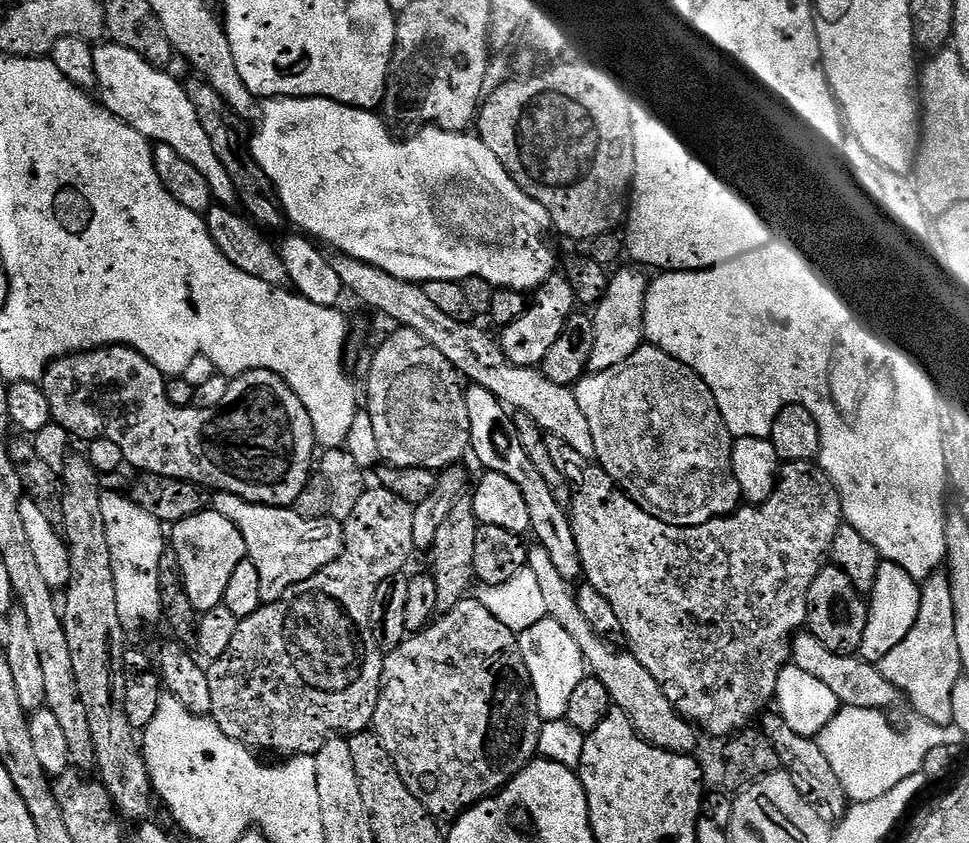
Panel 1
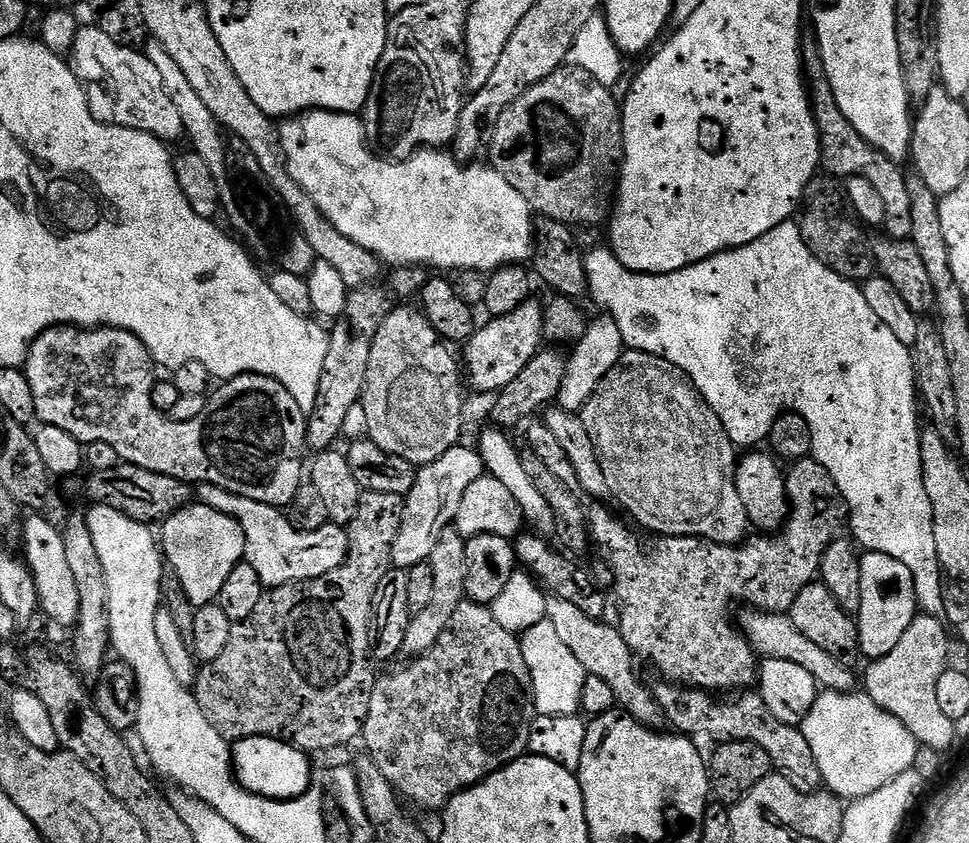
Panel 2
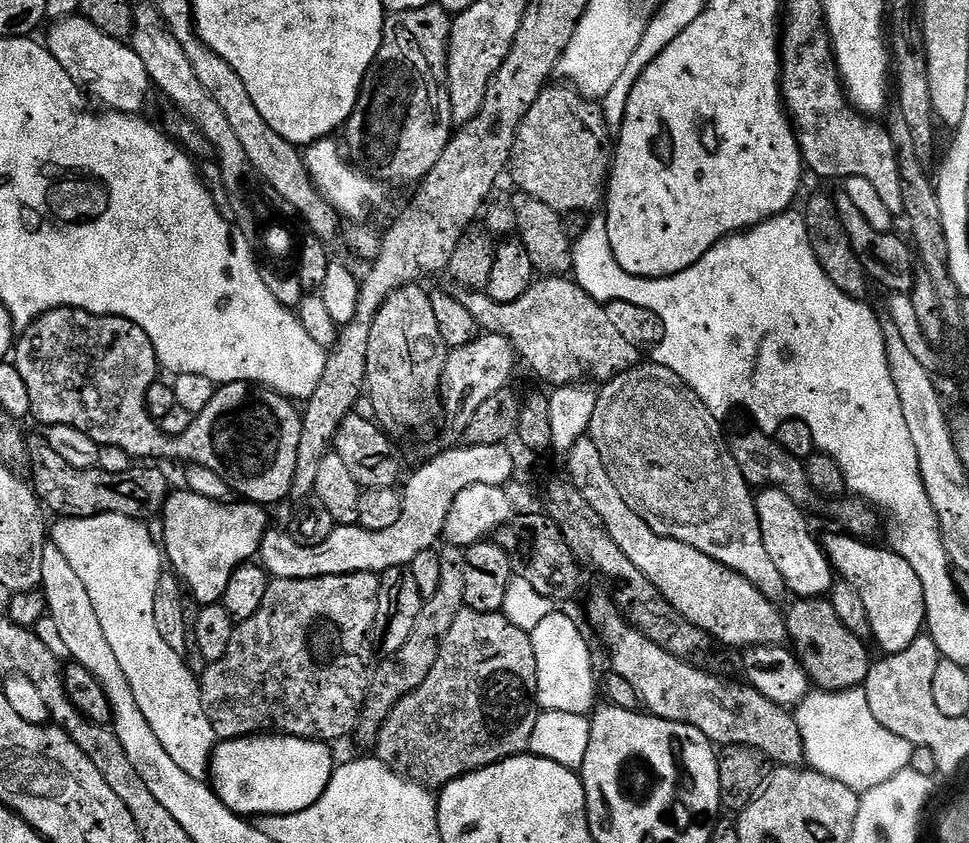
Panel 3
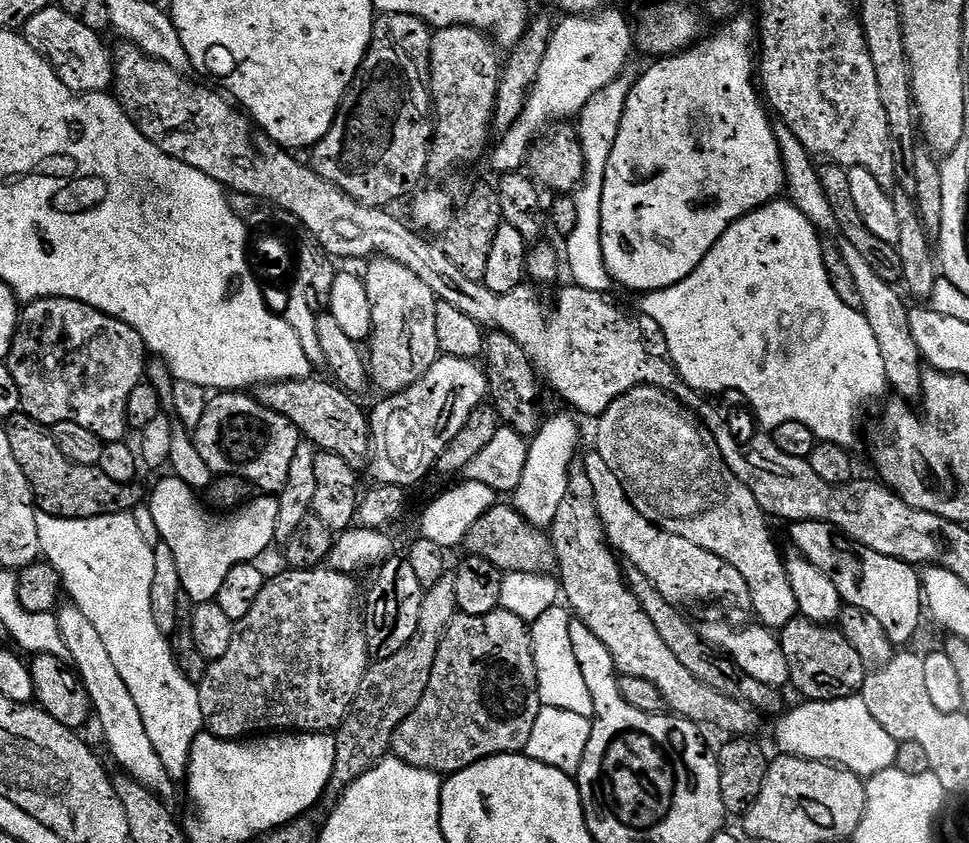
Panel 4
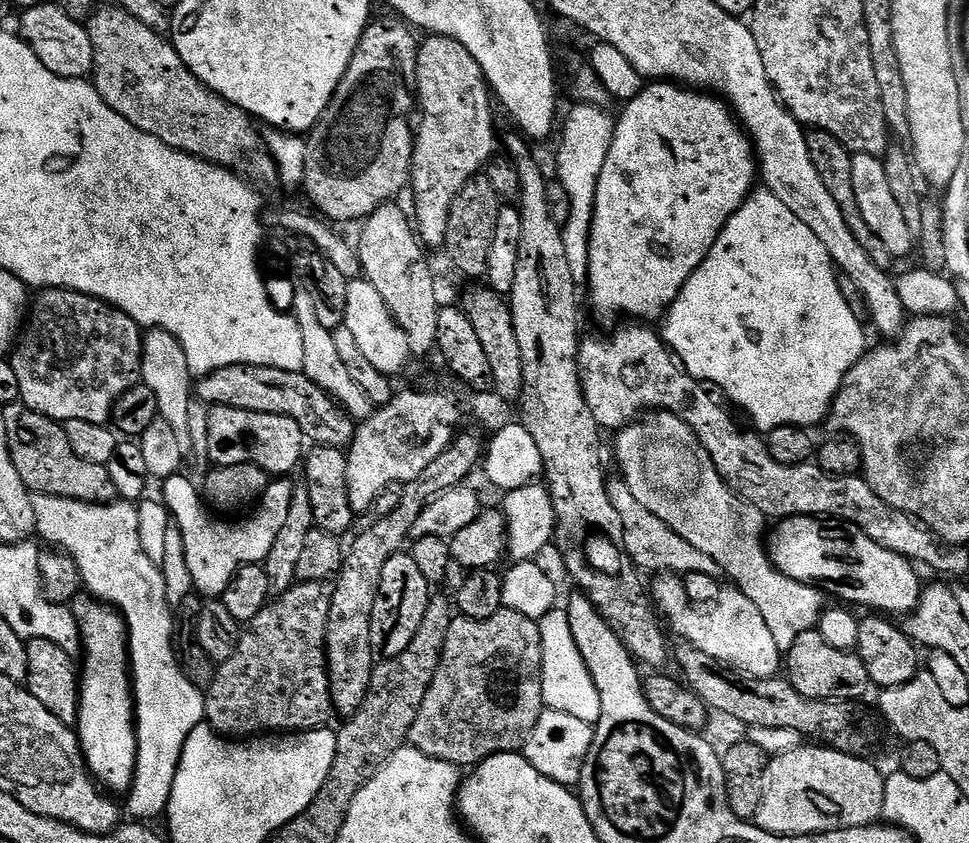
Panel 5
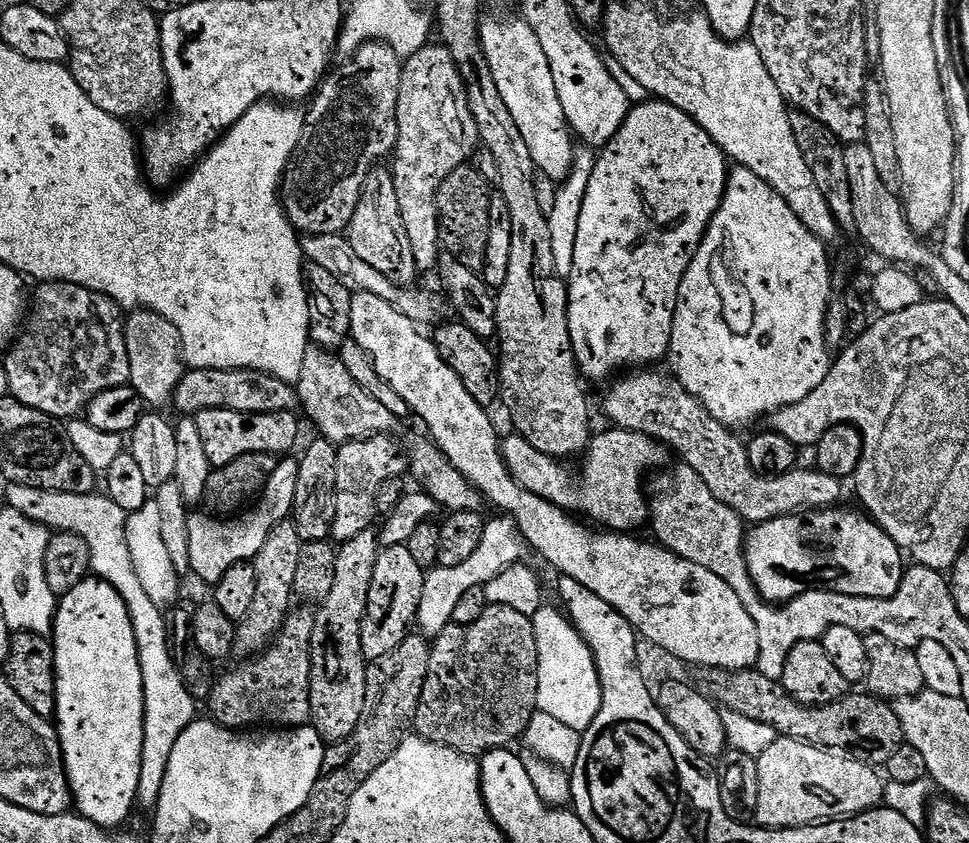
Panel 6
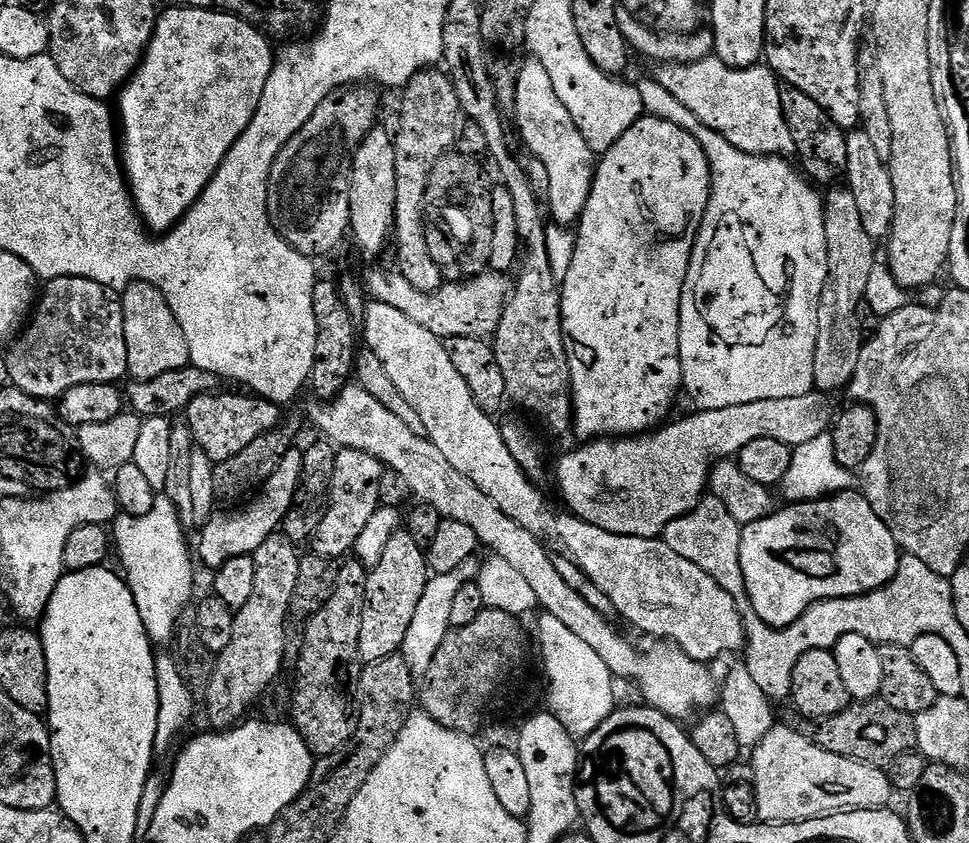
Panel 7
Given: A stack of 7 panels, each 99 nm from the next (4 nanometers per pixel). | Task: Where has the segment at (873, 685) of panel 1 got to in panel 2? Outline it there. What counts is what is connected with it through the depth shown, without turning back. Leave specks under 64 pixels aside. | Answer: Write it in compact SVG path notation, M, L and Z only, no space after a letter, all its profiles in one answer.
M744 610L738 616L738 627L744 633L744 637L751 642L756 649L757 655L769 660L781 660L782 662L794 662L802 666L816 679L821 689L830 692L855 692L858 688L858 676L851 672L845 661L834 658L822 650L815 642L810 642L798 626L794 626L791 615L779 612L762 612L759 610Z

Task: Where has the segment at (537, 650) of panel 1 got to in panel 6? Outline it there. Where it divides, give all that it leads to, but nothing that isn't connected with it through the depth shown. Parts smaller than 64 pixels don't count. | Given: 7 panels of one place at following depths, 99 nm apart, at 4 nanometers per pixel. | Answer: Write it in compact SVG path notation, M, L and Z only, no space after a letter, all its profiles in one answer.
M541 606L532 615L534 634L538 642L538 702L539 711L570 726L571 730L584 733L598 718L602 706L600 675L591 650L559 607Z

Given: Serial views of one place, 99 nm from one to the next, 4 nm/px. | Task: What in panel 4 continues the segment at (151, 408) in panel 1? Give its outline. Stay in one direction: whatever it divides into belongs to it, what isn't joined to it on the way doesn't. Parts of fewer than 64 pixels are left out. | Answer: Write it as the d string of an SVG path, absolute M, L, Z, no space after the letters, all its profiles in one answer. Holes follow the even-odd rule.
M42 298L23 305L20 313L20 323L16 329L16 337L12 339L12 349L6 363L10 374L14 374L14 382L18 382L20 406L23 415L34 418L39 424L45 426L61 424L62 422L74 422L78 426L90 430L90 434L98 434L98 438L104 441L105 444L119 444L127 437L124 435L129 435L130 432L128 426L128 403L134 387L134 379L132 380L132 352L143 353L144 351L144 340L126 322L116 320L113 316L107 316L106 313L99 312L94 306L83 304L77 300L71 300L70 298ZM224 390L213 395L202 415L201 424L194 431L198 454L202 454L213 474L240 476L264 494L282 492L290 472L290 462L301 441L299 430L282 418L282 414L263 408L255 395L240 390Z

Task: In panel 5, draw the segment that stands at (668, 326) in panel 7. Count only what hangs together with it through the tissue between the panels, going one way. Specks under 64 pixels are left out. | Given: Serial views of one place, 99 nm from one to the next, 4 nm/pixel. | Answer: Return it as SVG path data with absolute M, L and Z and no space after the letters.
M652 82L640 91L632 100L623 105L624 113L615 121L612 144L606 154L605 165L596 183L596 201L590 213L588 229L588 296L592 304L600 312L625 312L628 316L641 316L641 321L648 322L651 316L659 317L680 293L680 287L694 274L694 270L702 263L712 248L712 243L720 236L724 224L736 213L740 205L753 191L752 179L758 176L758 165L753 159L754 149L746 137L746 133L738 123L723 99L700 90L693 90L675 82Z

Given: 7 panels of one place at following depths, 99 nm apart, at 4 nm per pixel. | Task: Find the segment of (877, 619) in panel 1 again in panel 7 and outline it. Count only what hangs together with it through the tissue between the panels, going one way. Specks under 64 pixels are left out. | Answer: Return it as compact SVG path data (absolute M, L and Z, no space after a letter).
M859 491L837 492L823 500L792 502L740 529L738 572L752 608L772 628L788 628L812 604L867 596L885 588L900 565L902 549Z

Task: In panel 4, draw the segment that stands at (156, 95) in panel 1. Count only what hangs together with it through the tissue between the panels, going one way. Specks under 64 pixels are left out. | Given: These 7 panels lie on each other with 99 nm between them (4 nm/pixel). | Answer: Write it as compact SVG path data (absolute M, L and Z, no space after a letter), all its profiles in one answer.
M49 6L34 14L34 18L26 22L22 35L30 47L56 69L58 78L70 91L77 94L108 92L113 87L114 56L104 45L105 37L90 30L90 26L82 26L82 22L70 18L63 8Z

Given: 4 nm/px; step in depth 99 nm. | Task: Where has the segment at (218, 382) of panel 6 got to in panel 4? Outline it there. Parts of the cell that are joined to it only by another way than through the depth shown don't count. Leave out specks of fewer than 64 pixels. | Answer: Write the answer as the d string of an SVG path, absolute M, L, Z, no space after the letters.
M309 378L306 380L279 380L273 384L262 384L255 389L254 395L263 406L282 414L295 426L305 441L315 445L320 452L338 454L353 466L369 459L372 451L372 425L367 411L363 412L349 393L335 383Z

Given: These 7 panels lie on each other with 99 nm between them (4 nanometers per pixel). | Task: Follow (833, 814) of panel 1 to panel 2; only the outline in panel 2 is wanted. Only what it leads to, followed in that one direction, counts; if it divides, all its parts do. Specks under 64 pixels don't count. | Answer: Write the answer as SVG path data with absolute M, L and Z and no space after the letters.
M660 682L660 685L655 685L654 688L654 695L656 697L656 701L659 702L660 708L664 711L665 719L667 720L667 723L671 725L673 729L677 733L683 734L689 738L701 738L700 736L709 736L710 739L712 739L712 742L715 742L716 744L725 744L726 742L754 742L758 746L762 746L762 750L766 750L770 754L770 758L772 759L773 765L783 775L788 777L788 781L790 782L790 786L794 786L798 790L802 790L803 792L811 792L813 794L819 793L821 789L825 787L824 779L822 778L822 770L818 770L818 761L814 758L814 750L810 750L810 742L806 742L806 738L804 737L803 731L797 725L795 724L787 724L786 722L782 722L782 718L777 718L775 714L773 714L772 711L770 711L770 706L766 706L766 702L764 699L760 697L759 694L757 694L755 691L748 690L745 691L743 694L736 694L731 697L732 700L729 702L729 704L723 704L723 699L717 698L715 695L701 692L699 688L686 688L678 684L673 684L671 682Z

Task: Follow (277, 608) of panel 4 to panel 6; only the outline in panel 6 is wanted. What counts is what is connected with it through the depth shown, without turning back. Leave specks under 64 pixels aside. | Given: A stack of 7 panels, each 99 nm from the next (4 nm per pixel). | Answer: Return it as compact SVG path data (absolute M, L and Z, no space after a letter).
M293 611L280 627L275 647L289 648L292 652L275 652L269 646L253 655L245 664L221 675L212 685L206 707L216 723L223 728L248 730L253 726L275 726L277 729L303 728L312 719L310 710L310 674L312 673L312 631L315 615L310 611Z

